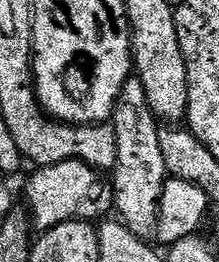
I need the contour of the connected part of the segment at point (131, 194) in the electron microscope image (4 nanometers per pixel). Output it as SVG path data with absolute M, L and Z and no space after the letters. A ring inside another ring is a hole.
M133 74L122 86L122 94L116 99L116 109L111 121L118 138L118 158L110 172L114 194L114 212L120 223L141 238L155 237L158 226L158 206L162 198L165 180L169 179L166 158L162 158L160 141L161 125L146 102L146 86Z

